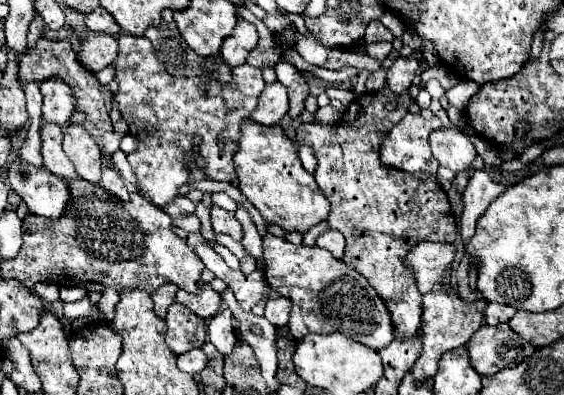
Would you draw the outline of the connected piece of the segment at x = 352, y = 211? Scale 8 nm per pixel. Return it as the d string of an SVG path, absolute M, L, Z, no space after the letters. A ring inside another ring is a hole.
M383 88L379 92L359 96L353 104L349 104L347 112L343 114L343 118L337 124L315 122L315 124L301 124L297 128L299 146L311 146L315 150L317 168L313 172L313 178L315 178L317 186L323 190L323 194L327 196L327 200L331 202L331 216L327 222L333 230L339 230L347 238L343 262L347 266L355 268L359 274L363 274L367 278L367 282L377 290L377 294L381 296L381 300L385 302L385 306L389 310L393 328L399 338L415 338L419 334L419 310L421 310L415 276L411 272L407 272L407 268L403 264L405 254L409 252L411 246L415 246L421 240L449 244L457 238L457 226L455 226L455 218L451 212L451 204L447 200L447 194L437 186L437 182L433 178L427 182L421 182L411 174L405 174L405 172L393 170L393 168L385 168L379 162L379 148L381 148L383 138L407 114L409 106L411 106L409 94L393 96L391 90ZM385 100L407 102L407 108L399 106L397 110L389 112L389 110L385 110L385 104L383 104Z

